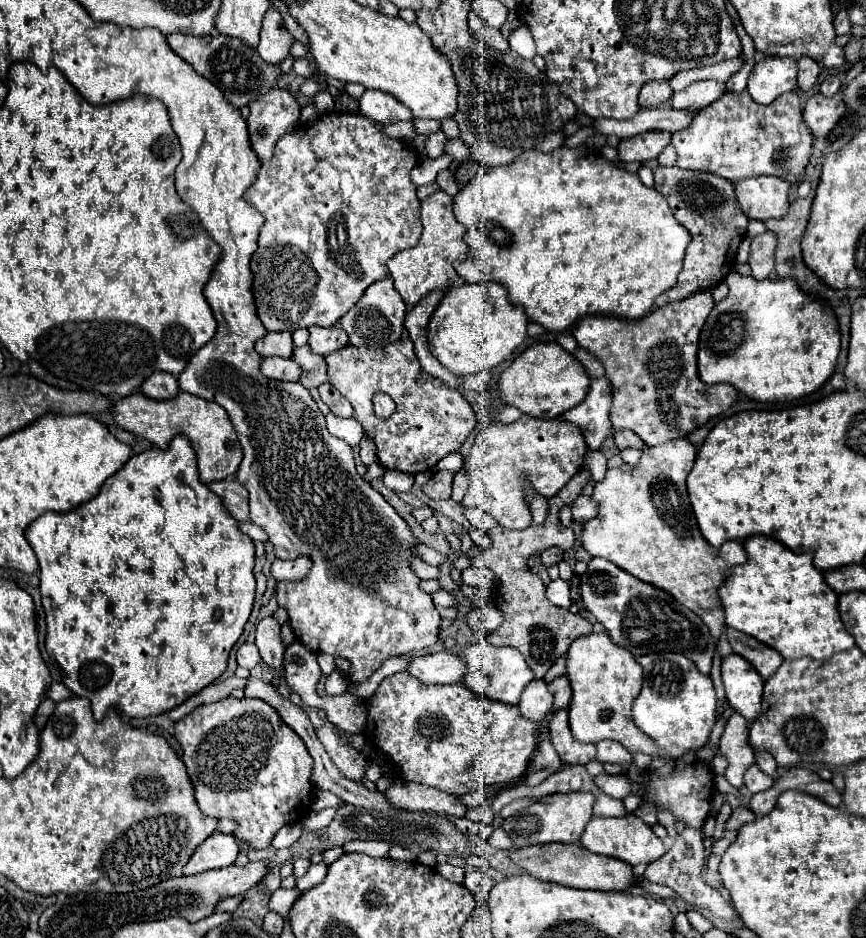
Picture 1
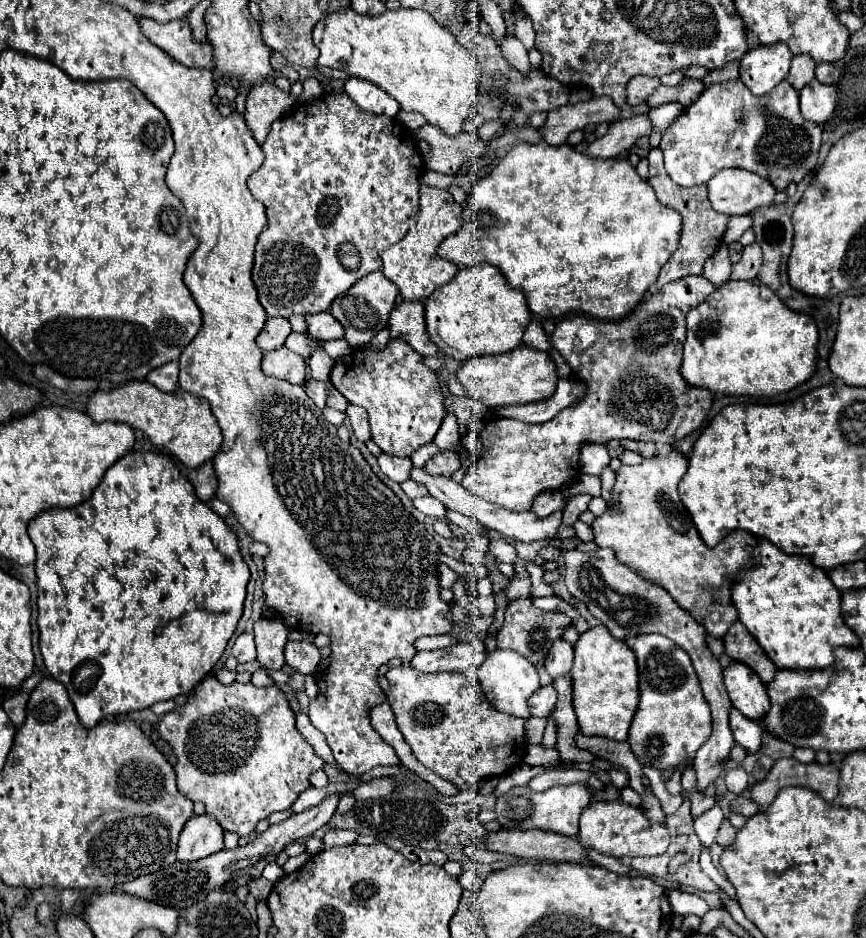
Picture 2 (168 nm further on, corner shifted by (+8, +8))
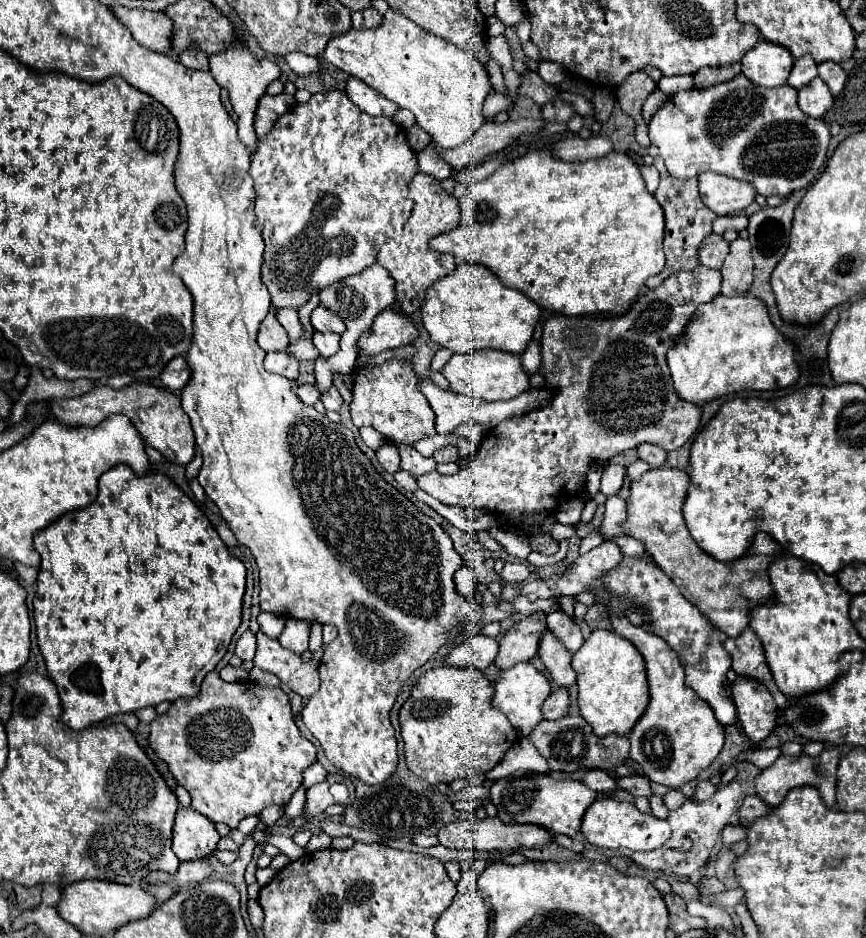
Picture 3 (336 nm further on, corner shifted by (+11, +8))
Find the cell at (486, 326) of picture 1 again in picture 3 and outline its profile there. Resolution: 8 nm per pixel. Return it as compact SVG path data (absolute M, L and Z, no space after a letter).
M461 263L451 275L441 277L427 289L421 319L429 337L453 353L499 349L519 355L533 339L541 309L521 291L505 287L485 265Z

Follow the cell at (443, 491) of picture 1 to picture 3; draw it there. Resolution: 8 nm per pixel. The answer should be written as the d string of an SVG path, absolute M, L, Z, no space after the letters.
M447 445L447 447L437 449L433 453L433 459L435 459L435 463L451 463L451 461L457 461L459 459L459 451L457 451L457 447Z

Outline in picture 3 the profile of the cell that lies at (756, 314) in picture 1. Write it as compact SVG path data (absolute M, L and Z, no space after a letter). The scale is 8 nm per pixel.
M751 293L737 295L737 297L717 295L711 303L701 305L697 313L691 317L691 321L685 325L675 345L669 349L667 361L669 361L675 393L683 401L689 401L695 405L701 405L705 401L711 401L729 393L737 393L737 391L785 389L785 387L791 387L799 377L793 345L777 333L777 329L773 327L767 315L763 301L755 299Z

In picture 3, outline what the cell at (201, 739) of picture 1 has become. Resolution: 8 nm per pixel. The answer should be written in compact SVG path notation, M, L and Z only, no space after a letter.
M217 671L205 675L197 697L177 699L163 715L153 719L149 745L167 763L177 783L189 791L191 807L213 823L225 823L231 829L241 819L259 815L269 805L287 805L303 783L303 771L317 761L315 745L297 729L289 697L279 687L259 687L251 681L227 683Z

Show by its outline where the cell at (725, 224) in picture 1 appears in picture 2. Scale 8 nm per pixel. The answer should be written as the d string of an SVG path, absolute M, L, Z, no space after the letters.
M650 149L648 163L650 163L648 183L656 191L658 201L664 203L666 207L672 207L674 211L678 211L682 215L680 245L674 251L674 255L664 263L658 281L650 285L650 293L658 293L670 281L682 279L686 275L700 275L702 273L702 267L704 267L706 259L712 257L712 253L714 253L714 249L718 249L718 245L722 245L722 237L724 237L724 231L726 231L726 225L728 225L730 217L726 217L726 215L722 215L722 213L712 209L712 205L708 201L708 193L706 193L706 183L690 187L690 189L672 183L670 175L664 169L664 161L662 161L662 151L660 149Z

